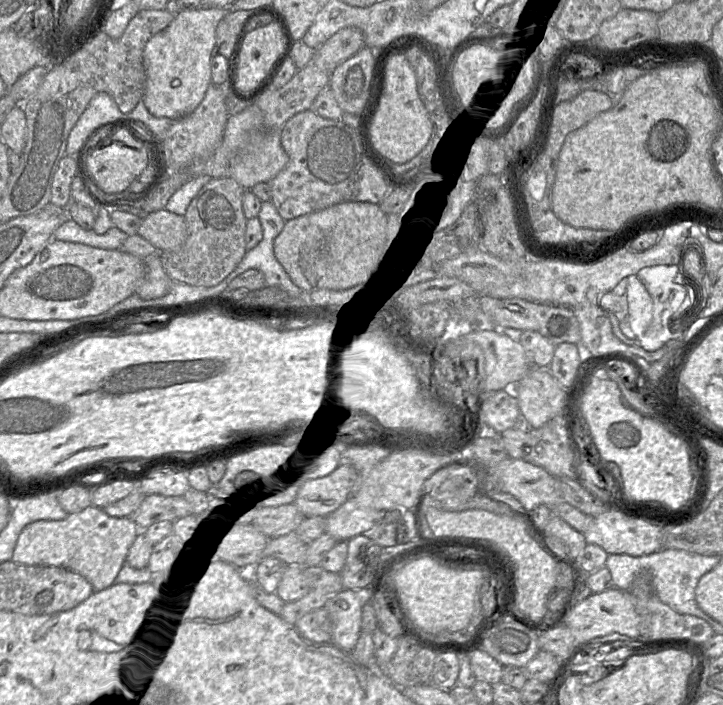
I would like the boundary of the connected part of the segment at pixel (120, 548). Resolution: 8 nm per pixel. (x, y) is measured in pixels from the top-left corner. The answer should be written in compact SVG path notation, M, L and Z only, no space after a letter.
M91 505L63 520L38 520L28 524L18 537L12 561L69 569L83 576L94 592L99 592L114 584L140 531L132 518L111 517Z

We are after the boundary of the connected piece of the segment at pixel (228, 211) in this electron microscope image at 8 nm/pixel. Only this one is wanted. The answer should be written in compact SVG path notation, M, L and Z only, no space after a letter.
M212 178L187 207L184 219L186 241L176 251L159 252L164 270L173 282L212 287L223 281L247 252L245 231L247 218L242 208L245 189L233 178Z

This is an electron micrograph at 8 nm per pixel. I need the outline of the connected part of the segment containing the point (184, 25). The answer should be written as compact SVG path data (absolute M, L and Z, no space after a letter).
M209 6L180 11L164 30L148 40L142 53L145 69L142 101L150 114L177 120L198 107L212 82L211 59L216 43L216 28L227 14L224 8Z

